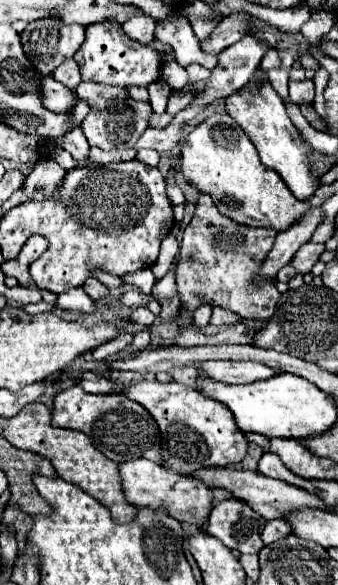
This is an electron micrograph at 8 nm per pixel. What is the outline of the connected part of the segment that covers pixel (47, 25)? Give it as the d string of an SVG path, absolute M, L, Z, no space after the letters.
M48 16L28 22L22 36L22 46L38 72L52 74L56 66L72 58L84 42L86 28L82 24L64 24L60 18Z

